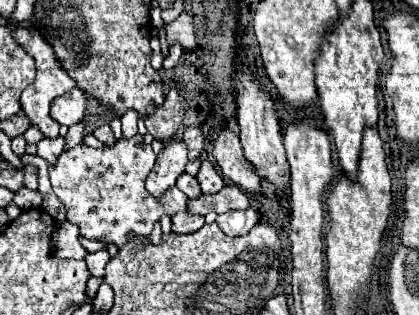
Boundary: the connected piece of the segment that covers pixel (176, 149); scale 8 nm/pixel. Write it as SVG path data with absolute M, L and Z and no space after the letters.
M171 140L165 144L165 150L157 156L157 162L145 182L147 192L155 198L161 198L169 188L175 186L175 180L185 172L187 148L181 140Z

